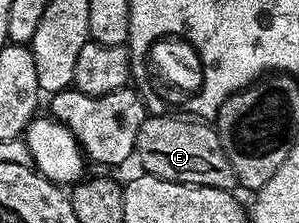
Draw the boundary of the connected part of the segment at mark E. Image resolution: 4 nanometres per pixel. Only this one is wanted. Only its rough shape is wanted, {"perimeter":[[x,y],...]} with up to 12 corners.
{"perimeter":[[145,117],[140,169],[232,191],[235,168],[208,121]]}

